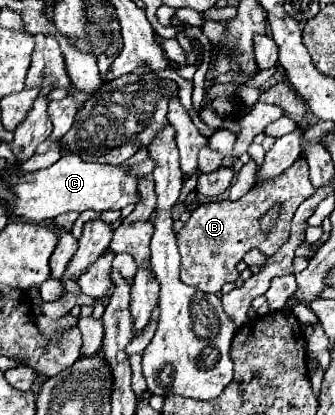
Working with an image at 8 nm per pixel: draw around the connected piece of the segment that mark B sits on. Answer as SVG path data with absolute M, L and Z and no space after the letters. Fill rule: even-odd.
M303 157L278 177L255 185L246 195L236 201L216 200L199 206L192 211L184 229L178 233L178 249L182 257L180 279L200 291L216 293L224 283L236 281L239 272L236 263L244 257L246 251L258 247L264 255L274 255L284 241L288 241L288 231L292 215L298 205L314 193L314 187L308 177L308 164ZM280 203L282 211L270 233L264 233L258 225L258 219L274 205Z

